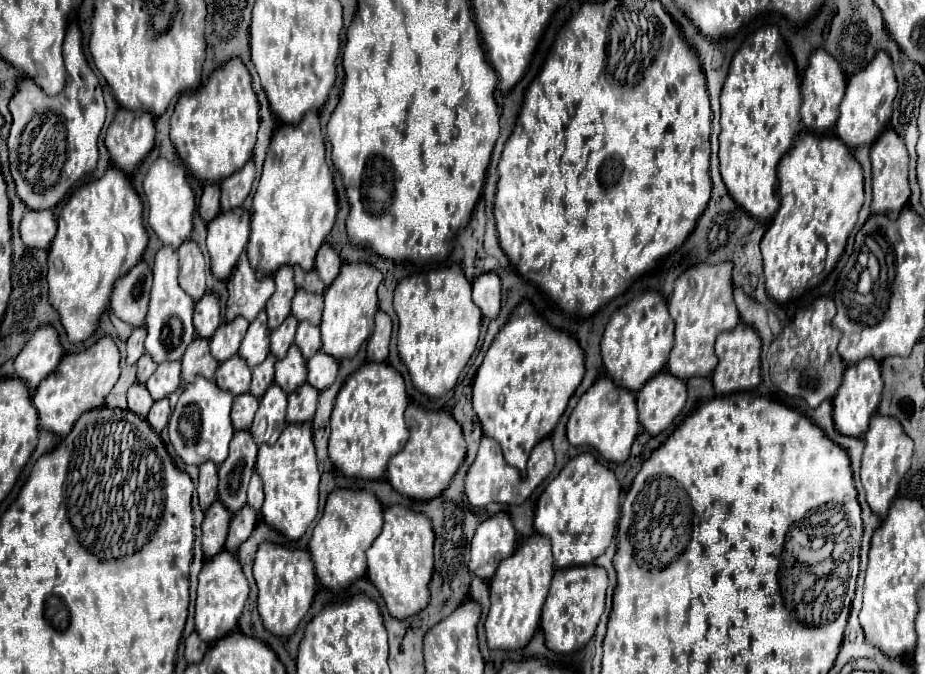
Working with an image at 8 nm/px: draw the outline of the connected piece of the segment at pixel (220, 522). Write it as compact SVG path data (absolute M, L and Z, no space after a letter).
M219 501L213 503L213 507L209 507L205 511L203 553L205 553L207 559L211 559L213 555L217 555L217 553L221 553L225 549L229 523L231 523L231 513Z

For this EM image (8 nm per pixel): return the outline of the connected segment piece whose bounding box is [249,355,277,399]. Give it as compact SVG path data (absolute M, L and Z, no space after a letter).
M269 355L261 365L253 367L253 381L251 381L251 389L249 393L257 399L261 399L265 395L265 391L269 389L269 385L273 383L273 367L275 367L275 355Z

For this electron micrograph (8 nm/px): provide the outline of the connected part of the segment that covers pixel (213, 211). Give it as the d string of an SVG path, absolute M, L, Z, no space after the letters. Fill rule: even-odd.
M205 185L205 191L199 203L199 215L205 223L213 221L219 215L219 185Z

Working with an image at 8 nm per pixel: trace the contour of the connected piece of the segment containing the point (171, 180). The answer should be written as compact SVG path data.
M159 157L147 177L145 177L145 195L149 199L151 211L149 211L149 225L153 227L153 231L159 235L159 239L163 241L163 245L171 245L171 249L179 249L179 245L183 241L189 239L191 229L193 229L193 209L195 209L195 197L193 191L187 183L187 173L183 169L181 163L171 163L163 157Z

